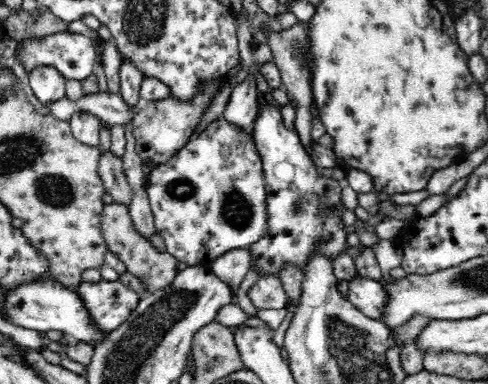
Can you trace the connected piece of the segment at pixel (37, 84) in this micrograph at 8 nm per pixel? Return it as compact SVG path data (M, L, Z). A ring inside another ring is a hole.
M50 65L35 67L29 74L29 83L34 95L45 105L65 96L66 77Z

